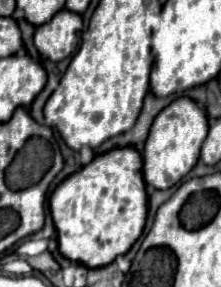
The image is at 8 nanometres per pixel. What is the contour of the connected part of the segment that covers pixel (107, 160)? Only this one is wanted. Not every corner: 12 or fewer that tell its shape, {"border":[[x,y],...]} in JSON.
{"border":[[130,146],[60,182],[50,212],[64,258],[108,266],[144,230]]}

